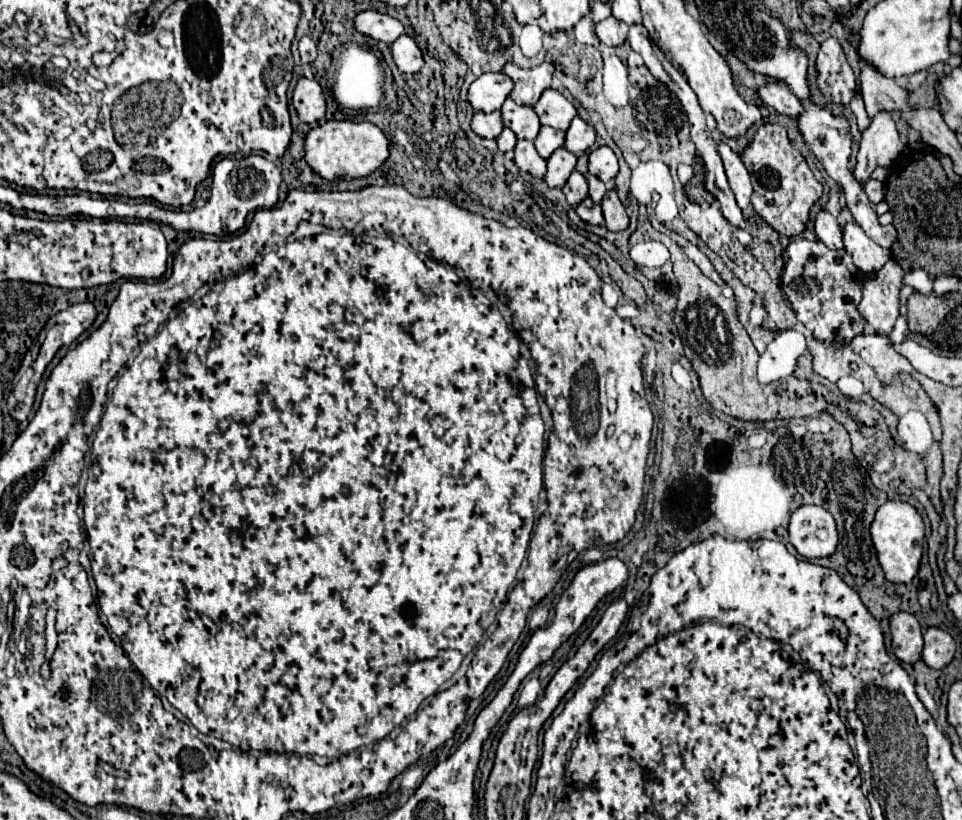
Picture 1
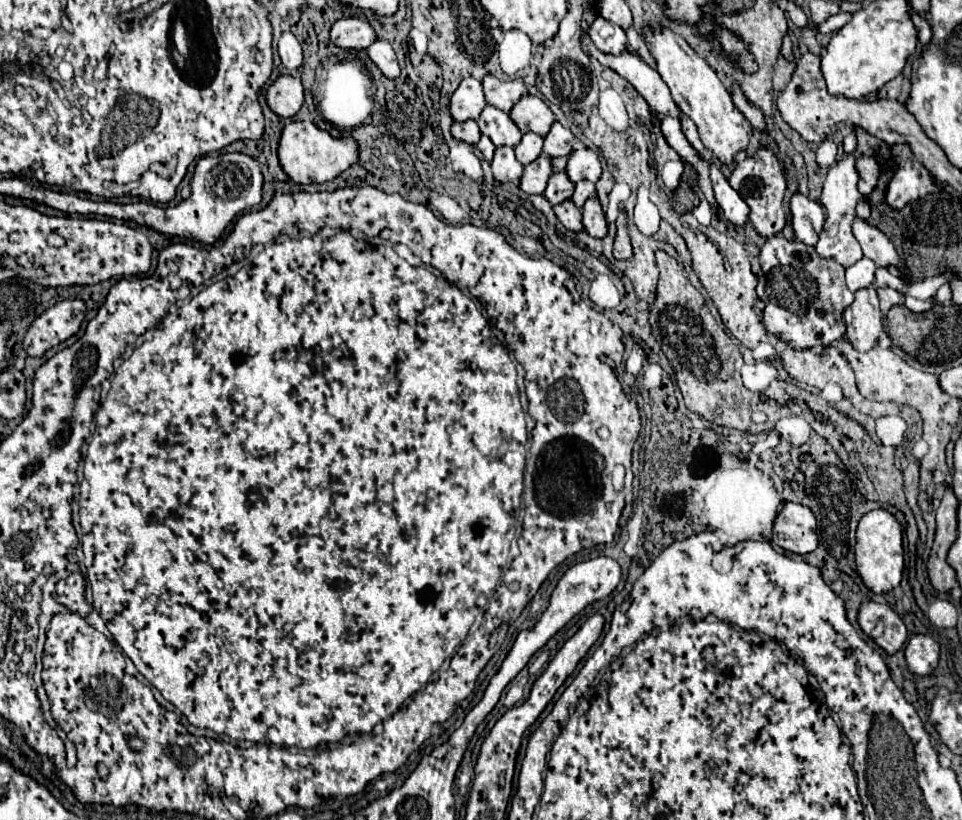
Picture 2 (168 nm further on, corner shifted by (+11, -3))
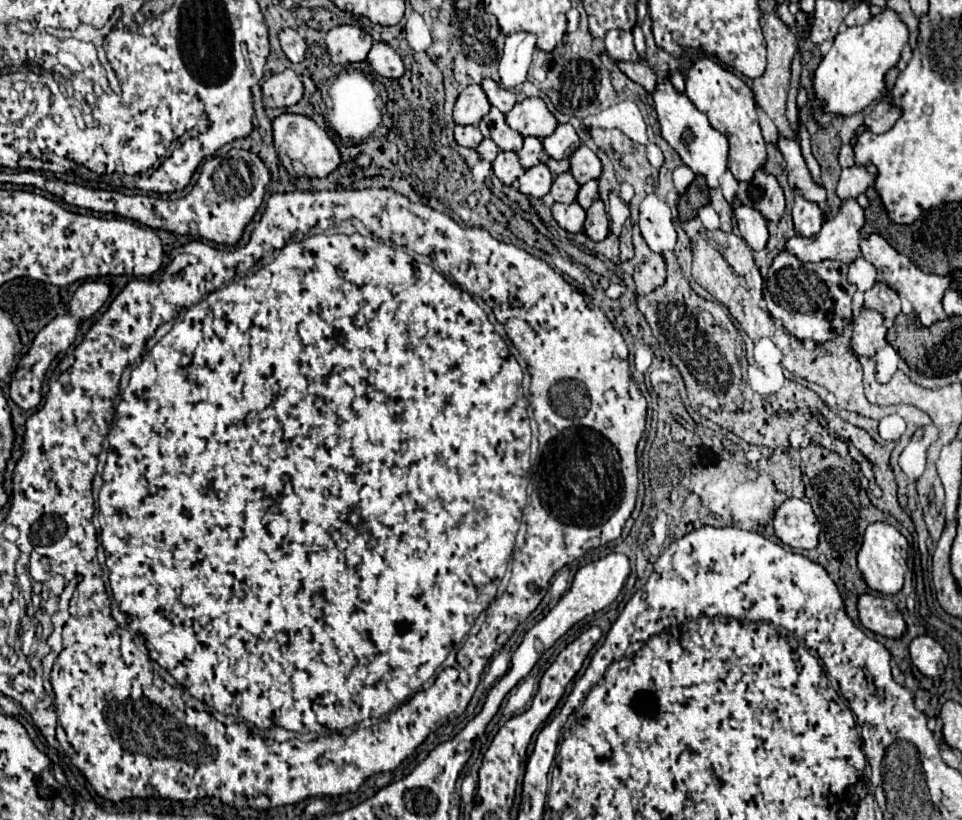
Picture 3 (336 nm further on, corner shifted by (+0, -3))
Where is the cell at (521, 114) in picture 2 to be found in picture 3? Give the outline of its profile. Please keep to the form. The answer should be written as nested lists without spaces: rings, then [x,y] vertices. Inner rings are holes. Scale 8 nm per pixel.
[[[524,98],[506,114],[506,122],[522,136],[538,138],[550,136],[558,126],[558,120],[548,110],[542,98]]]

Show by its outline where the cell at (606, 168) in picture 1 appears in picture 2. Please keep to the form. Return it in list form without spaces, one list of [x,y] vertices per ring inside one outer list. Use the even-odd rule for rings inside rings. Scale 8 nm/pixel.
[[[577,148],[569,154],[565,172],[571,178],[571,182],[575,182],[575,184],[579,180],[597,182],[601,176],[601,164],[599,164],[597,154],[593,154],[589,148]]]

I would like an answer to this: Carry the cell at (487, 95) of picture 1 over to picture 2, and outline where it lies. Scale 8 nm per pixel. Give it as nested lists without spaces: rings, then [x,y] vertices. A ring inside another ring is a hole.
[[[469,76],[453,92],[449,110],[451,110],[451,118],[455,122],[465,122],[465,120],[477,120],[485,106],[487,106],[487,102],[485,102],[481,82]]]

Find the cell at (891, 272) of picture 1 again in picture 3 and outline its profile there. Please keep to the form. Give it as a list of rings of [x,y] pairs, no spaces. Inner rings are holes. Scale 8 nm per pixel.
[[[860,308],[858,316],[854,316],[854,332],[850,340],[854,354],[872,358],[886,344],[884,316],[872,308]]]

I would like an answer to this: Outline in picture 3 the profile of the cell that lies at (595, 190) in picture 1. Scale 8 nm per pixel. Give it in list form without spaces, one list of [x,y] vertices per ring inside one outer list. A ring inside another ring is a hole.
[[[590,180],[590,182],[586,182],[586,184],[580,188],[576,200],[578,200],[578,204],[580,204],[584,210],[588,210],[590,204],[592,204],[596,198],[598,198],[598,180]]]

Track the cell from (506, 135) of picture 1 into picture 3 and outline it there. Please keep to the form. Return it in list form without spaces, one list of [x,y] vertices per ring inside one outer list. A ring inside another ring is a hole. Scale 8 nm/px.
[[[484,138],[476,150],[478,150],[478,154],[480,154],[484,160],[490,160],[490,162],[494,162],[494,158],[496,158],[498,152],[500,152],[500,148],[498,148],[490,138]]]

